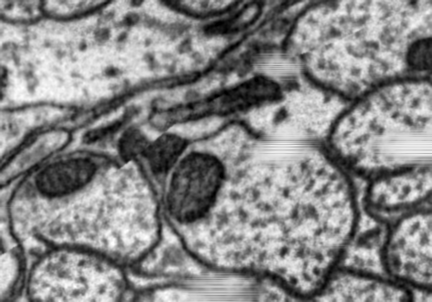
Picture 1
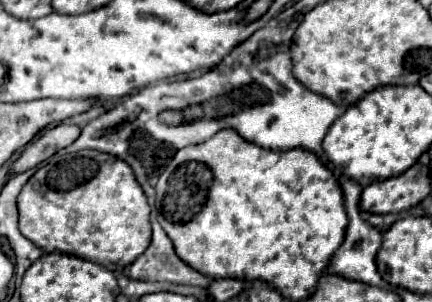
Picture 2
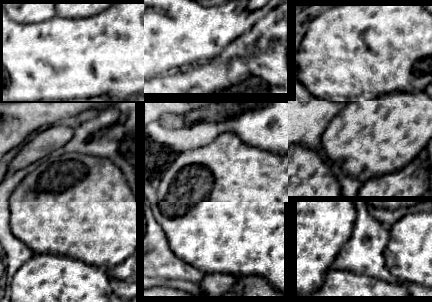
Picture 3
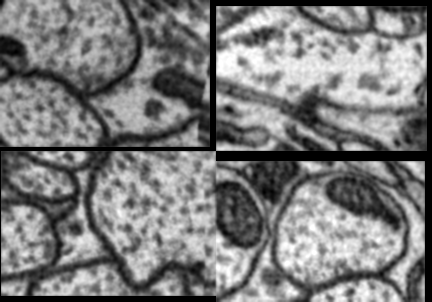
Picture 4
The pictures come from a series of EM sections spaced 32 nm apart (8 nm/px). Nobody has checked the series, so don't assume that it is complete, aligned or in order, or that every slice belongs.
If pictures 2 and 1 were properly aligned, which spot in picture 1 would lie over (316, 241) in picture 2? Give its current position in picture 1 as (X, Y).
(324, 237)

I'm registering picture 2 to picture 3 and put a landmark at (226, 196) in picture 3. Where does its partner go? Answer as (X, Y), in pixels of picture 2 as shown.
(225, 194)

